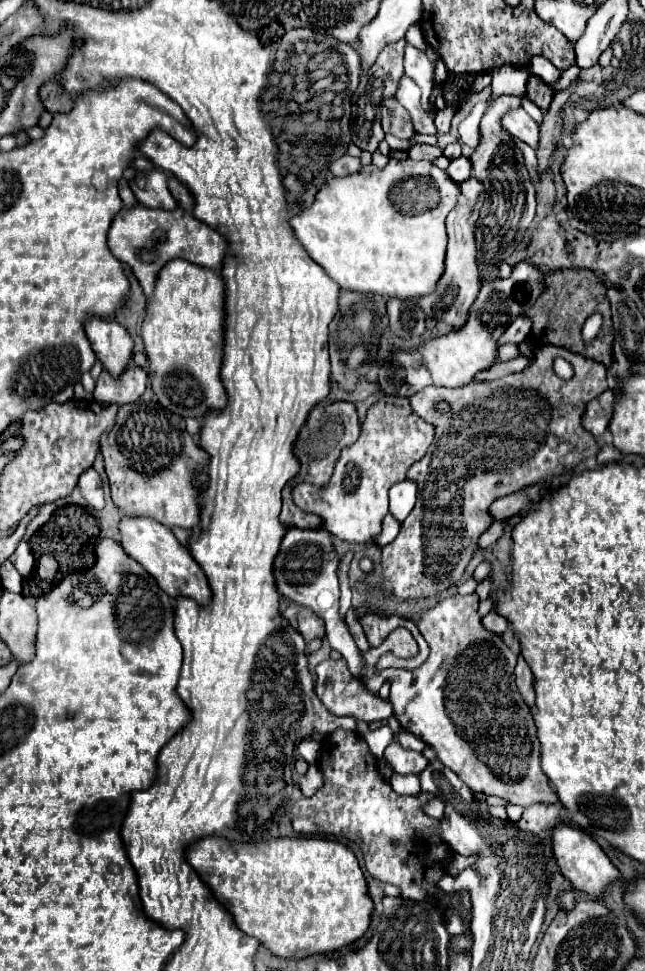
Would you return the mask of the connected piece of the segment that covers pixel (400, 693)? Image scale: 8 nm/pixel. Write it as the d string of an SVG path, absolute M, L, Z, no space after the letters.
M478 595L466 597L446 597L440 599L434 607L426 609L422 615L408 615L416 623L422 637L430 647L426 663L418 669L384 669L376 673L374 665L378 661L374 649L360 653L364 659L364 671L360 673L360 683L366 691L378 693L378 689L388 681L390 683L390 703L394 707L394 717L404 731L414 733L424 743L428 743L438 759L450 767L472 791L482 791L484 795L504 797L510 805L528 807L532 803L554 803L558 797L550 789L550 781L540 769L540 743L536 739L536 725L532 719L532 709L526 707L518 695L514 683L516 655L504 645L504 641L486 631L478 617Z

